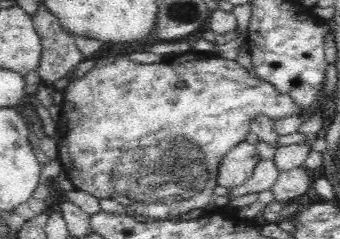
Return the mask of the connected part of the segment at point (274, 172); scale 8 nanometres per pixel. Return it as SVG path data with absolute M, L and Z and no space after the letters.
M260 159L253 169L253 175L239 187L231 187L227 198L229 201L235 199L235 197L241 197L243 195L255 193L258 194L260 191L267 191L273 187L273 183L277 181L279 177L279 168L275 164L275 160L271 159Z

